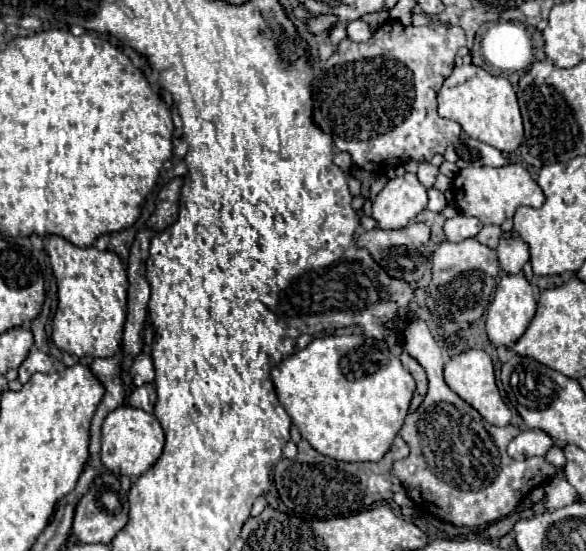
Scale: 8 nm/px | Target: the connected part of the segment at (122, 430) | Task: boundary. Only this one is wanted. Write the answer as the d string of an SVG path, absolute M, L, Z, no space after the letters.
M130 404L112 410L102 424L102 448L100 460L108 470L118 470L124 476L140 476L158 460L164 448L164 432L154 414L138 410Z

